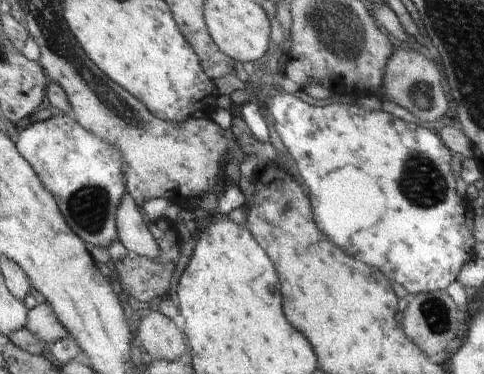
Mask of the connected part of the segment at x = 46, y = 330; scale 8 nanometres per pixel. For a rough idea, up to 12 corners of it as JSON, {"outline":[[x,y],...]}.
{"outline":[[51,306],[29,310],[26,328],[46,344],[70,337]]}

